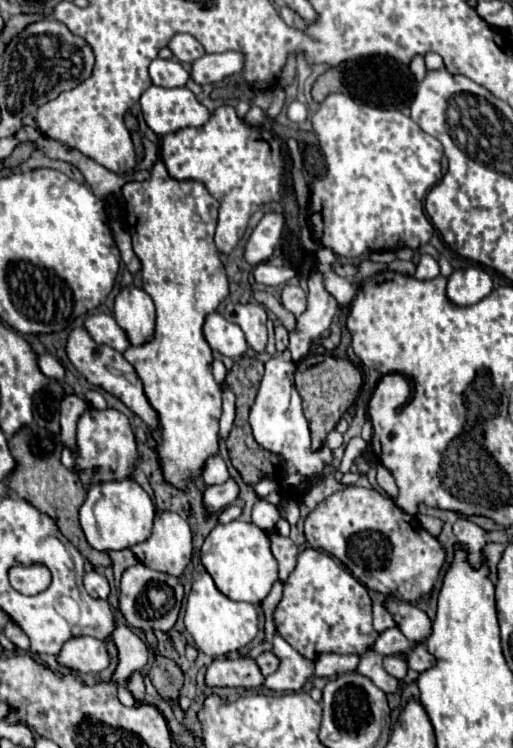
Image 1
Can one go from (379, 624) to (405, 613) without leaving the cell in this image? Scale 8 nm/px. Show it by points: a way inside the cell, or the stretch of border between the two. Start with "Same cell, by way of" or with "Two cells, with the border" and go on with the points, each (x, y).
Two cells, with the border (385, 602), (386, 606), (388, 607), (388, 610), (390, 610), (390, 612), (394, 615), (396, 626)

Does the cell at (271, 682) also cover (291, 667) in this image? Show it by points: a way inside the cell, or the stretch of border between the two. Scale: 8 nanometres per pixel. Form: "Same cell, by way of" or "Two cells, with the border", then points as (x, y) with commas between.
Same cell, by way of (281, 677)

